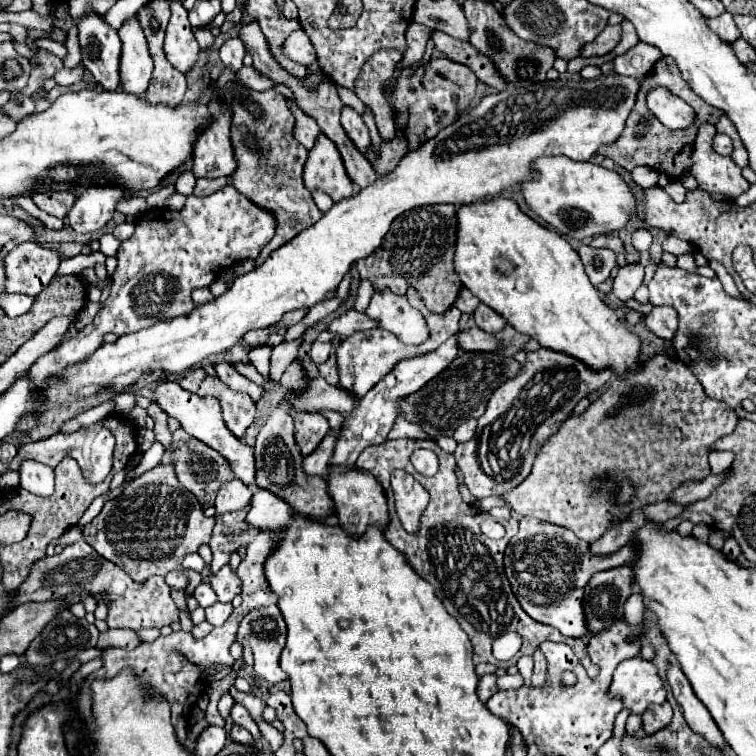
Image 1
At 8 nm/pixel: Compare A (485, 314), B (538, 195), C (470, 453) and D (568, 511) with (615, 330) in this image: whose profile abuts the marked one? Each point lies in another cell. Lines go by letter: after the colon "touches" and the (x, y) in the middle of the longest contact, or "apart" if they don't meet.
A: touches (495, 311)
B: touches (559, 233)
C: touches (579, 360)
D: touches (629, 371)

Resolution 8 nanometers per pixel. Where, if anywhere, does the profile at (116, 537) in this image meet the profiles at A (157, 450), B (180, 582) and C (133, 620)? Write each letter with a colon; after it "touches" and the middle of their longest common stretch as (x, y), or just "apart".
A: touches (145, 472)
B: touches (171, 571)
C: touches (119, 565)

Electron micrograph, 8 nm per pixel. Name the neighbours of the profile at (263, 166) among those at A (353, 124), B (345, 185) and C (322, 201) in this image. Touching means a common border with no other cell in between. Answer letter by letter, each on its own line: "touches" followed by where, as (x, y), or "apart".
A: apart
B: touches (302, 173)
C: touches (315, 203)

